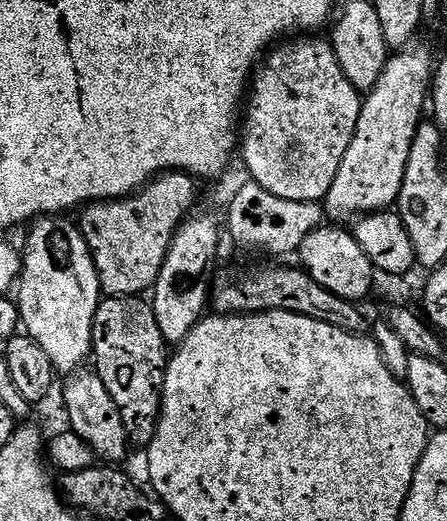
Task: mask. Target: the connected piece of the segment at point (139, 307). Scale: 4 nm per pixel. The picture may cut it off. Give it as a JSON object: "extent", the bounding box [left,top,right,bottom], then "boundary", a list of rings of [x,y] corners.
{"extent":[93,296,165,418],"boundary":[[[138,296],[107,297],[100,300],[99,309],[95,312],[93,357],[94,360],[99,360],[97,372],[105,383],[109,395],[113,395],[113,403],[117,403],[117,407],[128,418],[139,417],[151,404],[152,406],[156,404],[157,382],[165,368],[163,349],[165,350],[165,342],[161,335],[161,327],[157,327],[157,315],[148,302],[146,305]]]}

